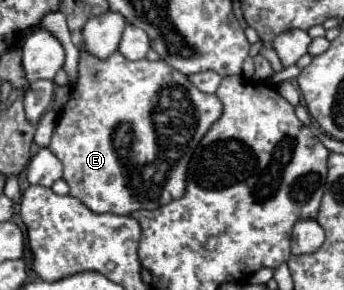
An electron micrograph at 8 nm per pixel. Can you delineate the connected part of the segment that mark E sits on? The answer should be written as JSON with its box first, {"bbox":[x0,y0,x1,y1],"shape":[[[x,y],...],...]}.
{"bbox":[49,47,221,215],"shape":[[[81,47],[81,63],[79,63],[79,75],[81,79],[77,81],[77,87],[73,87],[71,91],[71,97],[67,101],[67,105],[61,109],[59,113],[59,121],[57,121],[57,127],[55,127],[55,133],[51,137],[51,143],[49,143],[49,149],[61,159],[61,163],[65,165],[65,171],[63,171],[63,179],[69,183],[71,191],[69,195],[71,197],[77,197],[81,199],[93,213],[101,215],[101,213],[117,213],[117,215],[129,215],[133,211],[139,211],[139,209],[159,209],[167,203],[171,203],[173,199],[179,199],[181,195],[185,195],[185,189],[187,189],[187,181],[185,181],[185,175],[187,175],[187,165],[189,165],[189,159],[193,155],[193,147],[195,143],[199,143],[197,139],[201,139],[205,135],[205,131],[209,131],[209,127],[221,117],[221,101],[215,93],[203,93],[203,91],[197,91],[183,73],[175,71],[173,67],[169,67],[165,61],[147,61],[147,59],[141,59],[141,61],[129,61],[125,59],[121,53],[113,53],[109,59],[105,61],[99,61],[95,59],[93,55],[89,55],[83,47]]]}

